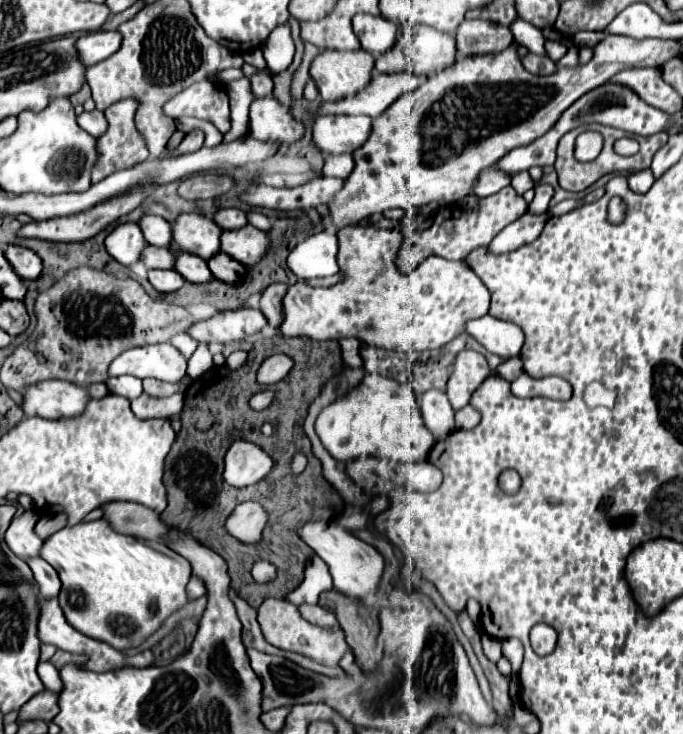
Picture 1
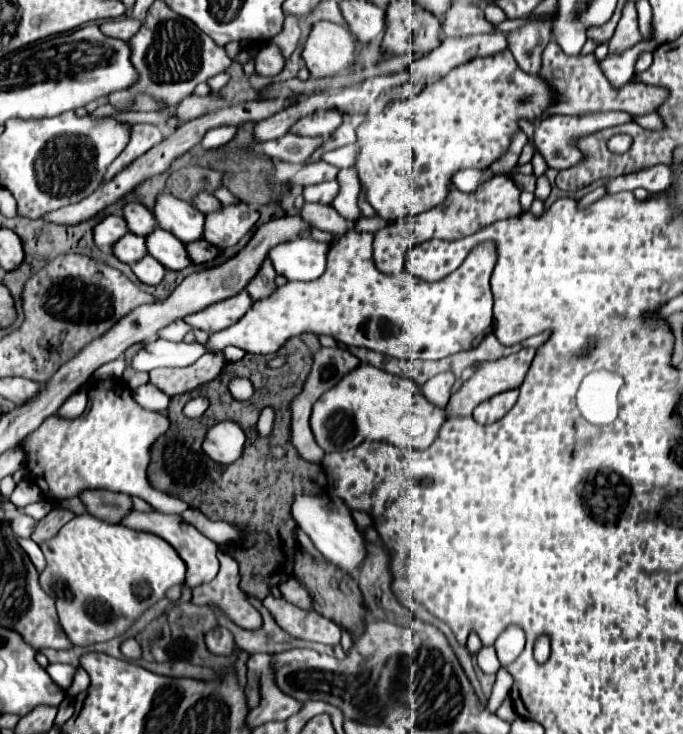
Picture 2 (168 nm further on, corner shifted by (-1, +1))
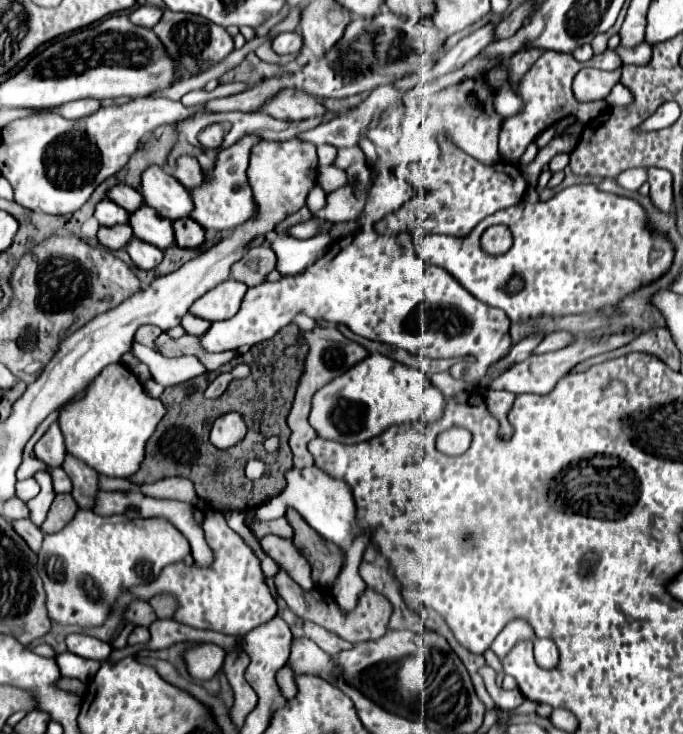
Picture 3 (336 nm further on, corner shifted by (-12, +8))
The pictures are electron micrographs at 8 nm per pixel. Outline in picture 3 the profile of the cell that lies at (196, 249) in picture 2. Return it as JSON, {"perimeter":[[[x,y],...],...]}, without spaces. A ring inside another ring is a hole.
{"perimeter":[[[180,219],[174,223],[174,227],[176,227],[176,243],[184,249],[196,249],[206,241],[204,229],[194,219]]]}

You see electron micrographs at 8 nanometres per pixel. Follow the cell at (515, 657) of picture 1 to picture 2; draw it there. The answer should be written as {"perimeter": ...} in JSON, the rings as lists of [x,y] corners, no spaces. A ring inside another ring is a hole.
{"perimeter":[[[509,626],[497,638],[493,648],[497,652],[497,658],[499,658],[501,666],[507,666],[523,652],[523,648],[525,648],[525,632],[519,626]]]}

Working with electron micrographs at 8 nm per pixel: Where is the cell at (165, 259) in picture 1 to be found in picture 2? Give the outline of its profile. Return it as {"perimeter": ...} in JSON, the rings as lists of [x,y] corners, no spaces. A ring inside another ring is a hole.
{"perimeter":[[[125,234],[125,238],[117,240],[117,246],[113,246],[113,256],[117,256],[121,262],[133,264],[139,258],[147,254],[145,250],[145,238],[137,238],[137,234]]]}

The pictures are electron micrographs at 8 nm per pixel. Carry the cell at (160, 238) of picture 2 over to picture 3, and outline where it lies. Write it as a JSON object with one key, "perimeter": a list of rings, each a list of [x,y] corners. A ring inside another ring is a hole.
{"perimeter":[[[148,205],[140,207],[140,211],[130,213],[130,227],[136,231],[138,239],[156,245],[162,251],[176,245],[172,221],[164,219],[162,215],[152,211],[152,207]]]}

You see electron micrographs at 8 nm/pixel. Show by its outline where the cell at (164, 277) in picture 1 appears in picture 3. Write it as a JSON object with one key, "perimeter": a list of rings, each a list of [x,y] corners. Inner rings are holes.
{"perimeter":[[[134,239],[132,243],[128,243],[126,251],[132,257],[132,261],[136,263],[136,267],[146,269],[146,271],[158,267],[164,259],[164,251],[160,251],[158,247],[152,247],[150,243],[144,243],[140,239]]]}

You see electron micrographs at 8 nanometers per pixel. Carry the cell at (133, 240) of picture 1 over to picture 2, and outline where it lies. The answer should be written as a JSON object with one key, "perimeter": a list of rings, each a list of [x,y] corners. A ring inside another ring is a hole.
{"perimeter":[[[109,214],[109,216],[105,216],[105,218],[101,218],[95,226],[93,226],[93,240],[95,240],[95,244],[101,248],[111,248],[115,242],[117,242],[117,238],[121,238],[123,234],[127,234],[129,230],[127,230],[127,224],[125,224],[125,220],[121,218],[121,216],[113,216],[113,214]]]}

